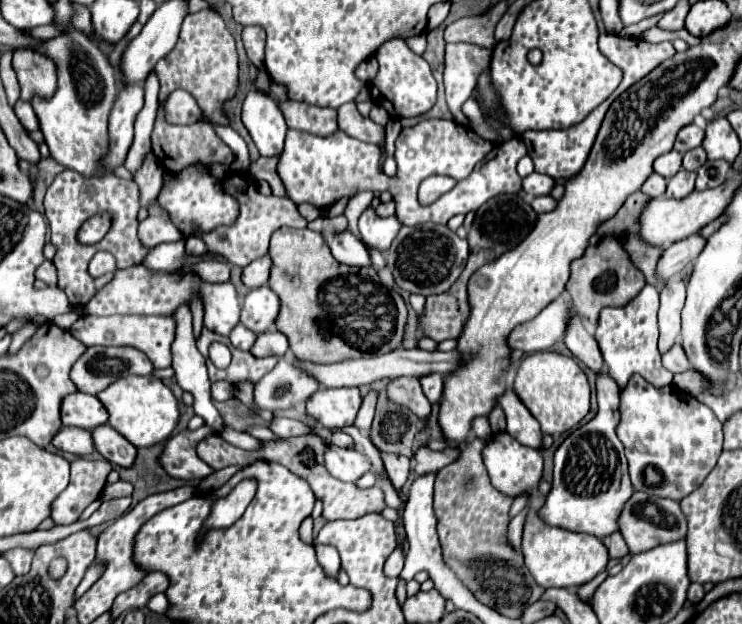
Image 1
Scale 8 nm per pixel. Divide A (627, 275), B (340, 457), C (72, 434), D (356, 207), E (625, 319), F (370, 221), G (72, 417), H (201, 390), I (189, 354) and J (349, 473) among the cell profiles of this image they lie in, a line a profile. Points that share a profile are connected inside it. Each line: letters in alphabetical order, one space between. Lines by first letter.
A
B J
C
D
E
F
G
H I

